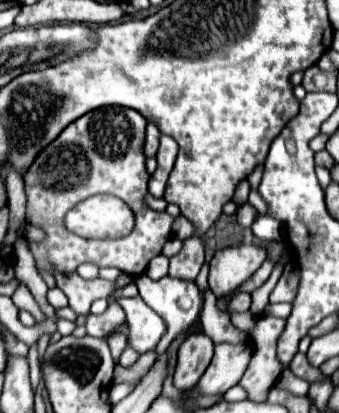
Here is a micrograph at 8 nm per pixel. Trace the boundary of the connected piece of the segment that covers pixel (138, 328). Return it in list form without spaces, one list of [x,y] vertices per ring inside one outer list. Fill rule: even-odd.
[[[140,296],[138,298],[118,298],[118,304],[126,312],[128,346],[134,348],[138,354],[154,350],[162,334],[166,332],[164,320],[156,312],[152,312],[152,308],[148,308],[144,300],[140,300]]]

